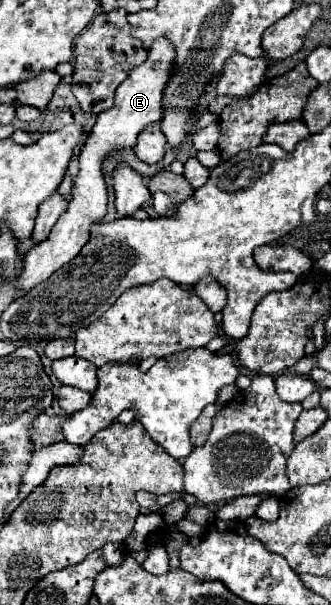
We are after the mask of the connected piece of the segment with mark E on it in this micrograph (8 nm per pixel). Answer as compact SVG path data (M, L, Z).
M156 38L152 48L148 50L148 60L140 66L136 66L130 76L118 86L114 106L106 112L100 112L96 118L94 128L90 130L84 146L80 148L78 160L80 160L80 172L76 176L74 188L72 188L72 202L68 204L68 210L58 218L56 226L52 228L52 234L36 246L32 246L24 258L22 258L22 274L16 278L18 296L26 294L46 278L50 278L58 268L68 264L88 242L88 228L90 224L98 222L106 214L106 182L102 176L102 160L118 148L132 148L136 146L136 136L150 124L162 120L162 94L166 88L166 82L170 80L172 68L176 62L176 50L174 44L168 38Z

